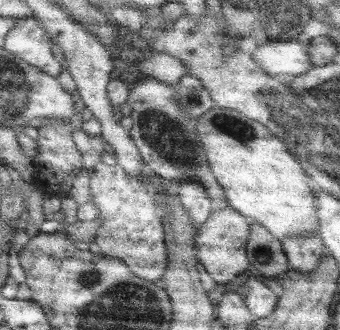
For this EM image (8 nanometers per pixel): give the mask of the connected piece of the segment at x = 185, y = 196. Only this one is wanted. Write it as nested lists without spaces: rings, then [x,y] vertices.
[[[183,180],[180,184],[181,205],[197,230],[213,211],[213,200],[206,194],[204,185],[195,180]]]

